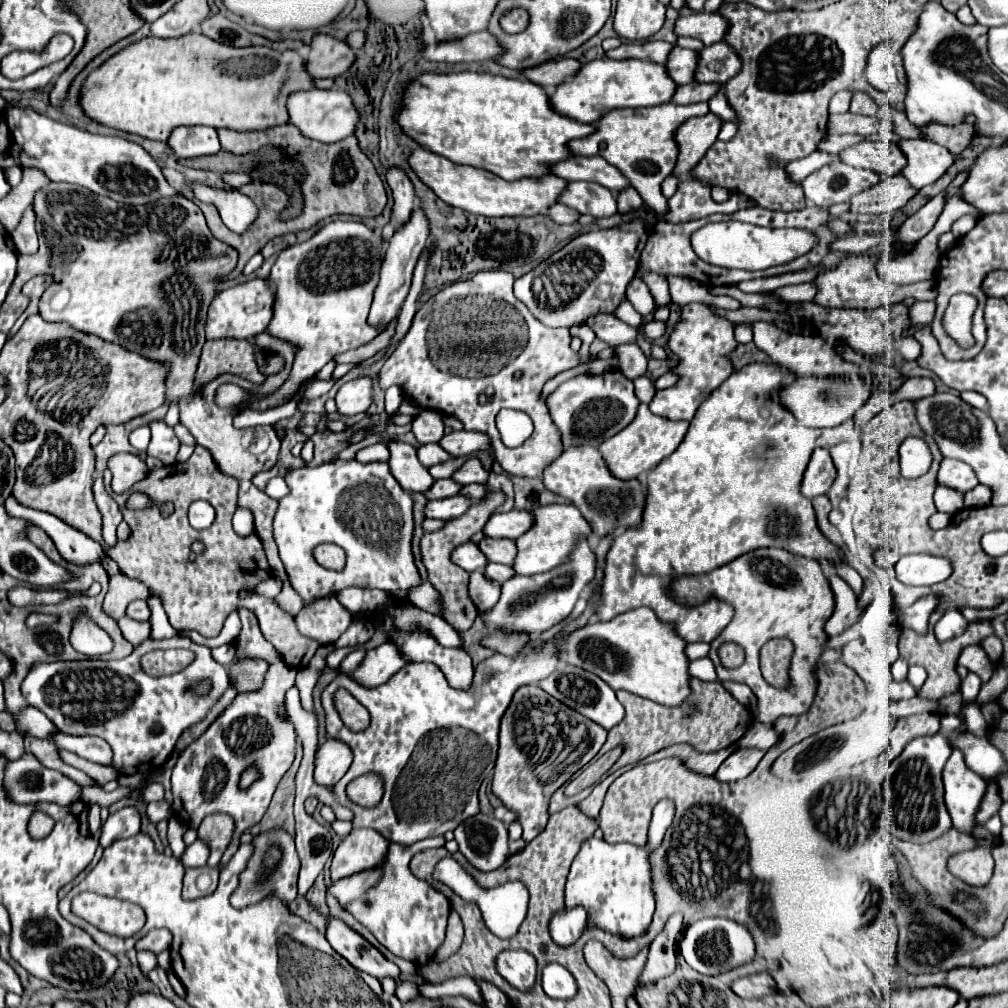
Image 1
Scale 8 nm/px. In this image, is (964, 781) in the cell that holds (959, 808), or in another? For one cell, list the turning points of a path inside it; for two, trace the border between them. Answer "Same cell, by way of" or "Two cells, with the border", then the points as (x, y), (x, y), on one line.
Same cell, by way of (963, 795)

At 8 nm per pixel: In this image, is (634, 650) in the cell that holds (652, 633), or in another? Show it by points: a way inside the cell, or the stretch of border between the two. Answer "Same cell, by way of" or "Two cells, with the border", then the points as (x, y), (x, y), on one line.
Same cell, by way of (641, 640)

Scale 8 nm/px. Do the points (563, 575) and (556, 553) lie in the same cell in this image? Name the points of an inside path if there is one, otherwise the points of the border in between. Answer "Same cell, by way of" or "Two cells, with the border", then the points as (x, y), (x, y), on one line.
Two cells, with the border (517, 575), (533, 576), (549, 572), (569, 561), (577, 541), (590, 539)

